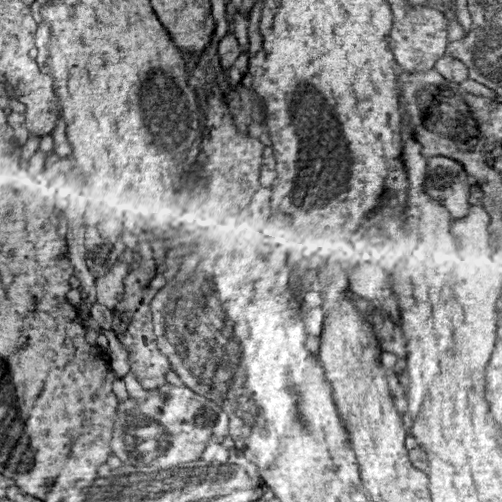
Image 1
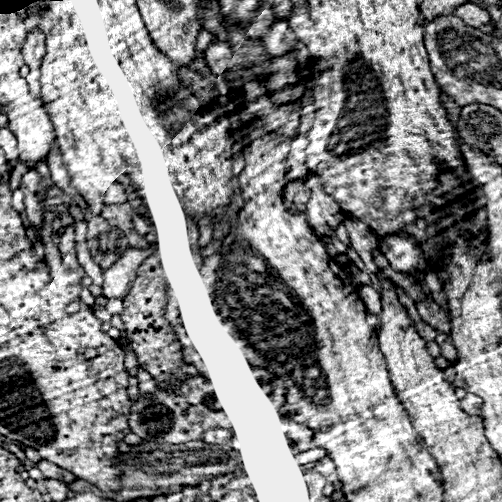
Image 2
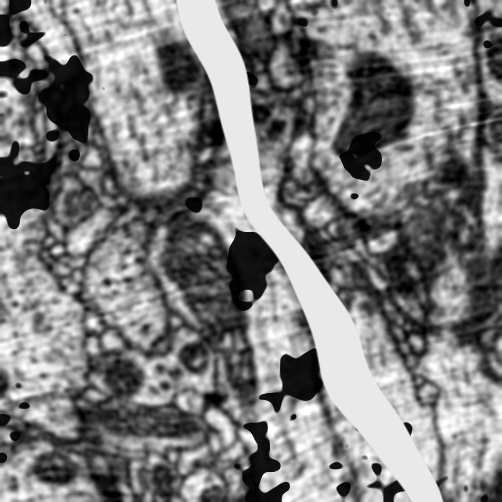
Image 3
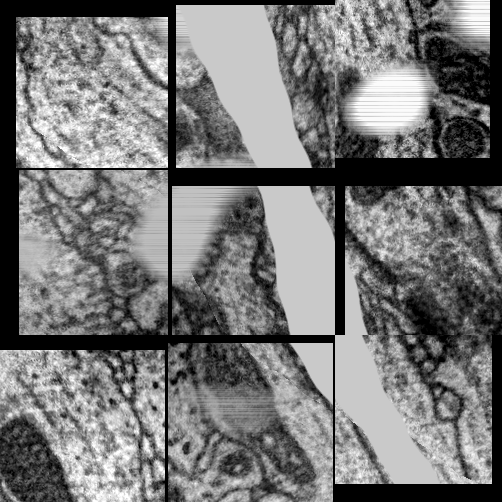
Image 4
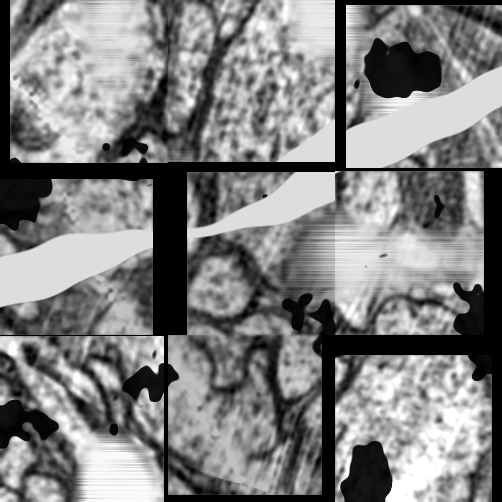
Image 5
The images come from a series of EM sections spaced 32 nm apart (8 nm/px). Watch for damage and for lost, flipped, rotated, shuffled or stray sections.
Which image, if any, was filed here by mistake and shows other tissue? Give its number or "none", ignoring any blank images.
5

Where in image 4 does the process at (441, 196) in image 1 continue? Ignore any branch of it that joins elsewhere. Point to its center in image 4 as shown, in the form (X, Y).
(466, 149)

